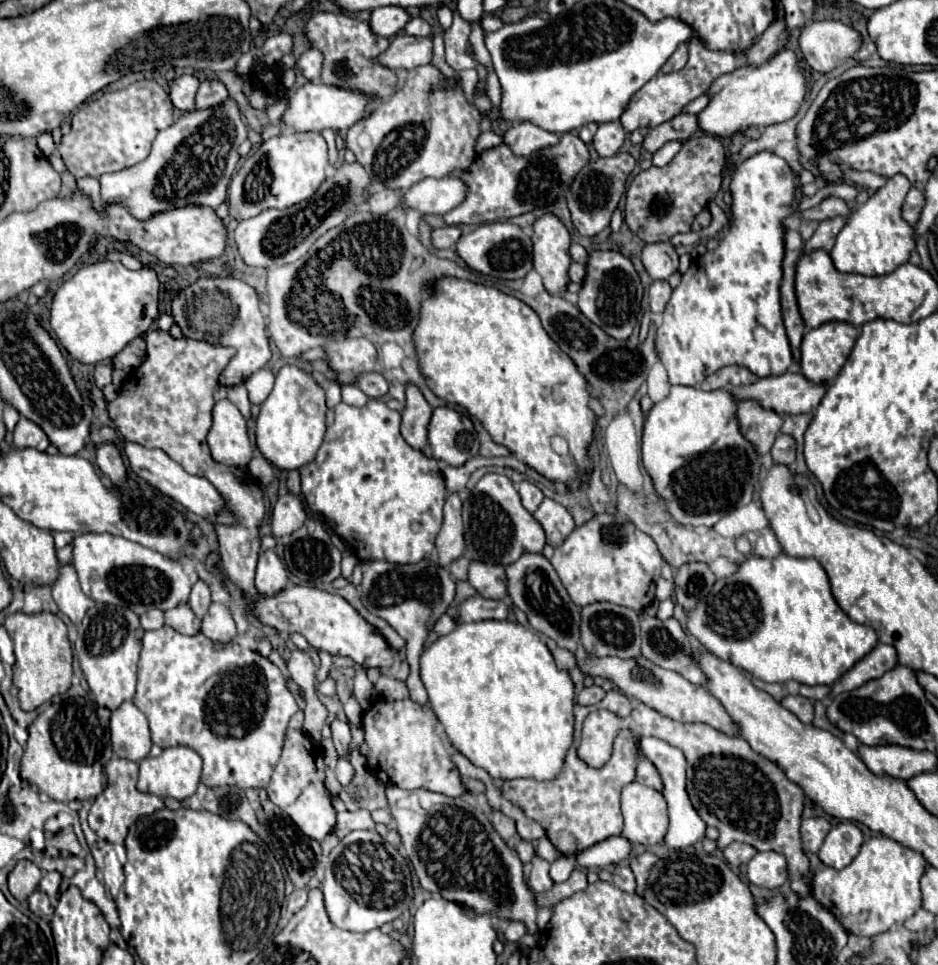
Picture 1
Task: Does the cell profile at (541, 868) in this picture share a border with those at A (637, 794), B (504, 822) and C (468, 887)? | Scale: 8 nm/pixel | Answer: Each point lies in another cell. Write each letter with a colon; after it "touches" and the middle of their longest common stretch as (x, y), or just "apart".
A: apart
B: apart
C: touches (530, 887)

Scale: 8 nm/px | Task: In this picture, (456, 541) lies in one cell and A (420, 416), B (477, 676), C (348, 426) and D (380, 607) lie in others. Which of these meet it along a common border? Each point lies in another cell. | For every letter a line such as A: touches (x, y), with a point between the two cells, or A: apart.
A: apart
B: apart
C: touches (441, 524)
D: touches (439, 562)

